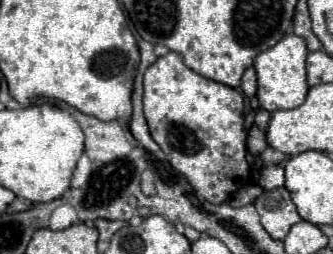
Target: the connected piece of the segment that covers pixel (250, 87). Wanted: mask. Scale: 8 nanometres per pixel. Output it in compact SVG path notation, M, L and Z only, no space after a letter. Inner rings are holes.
M249 67L245 73L243 73L243 79L241 79L241 89L247 97L253 97L255 91L257 91L257 73L253 67Z

